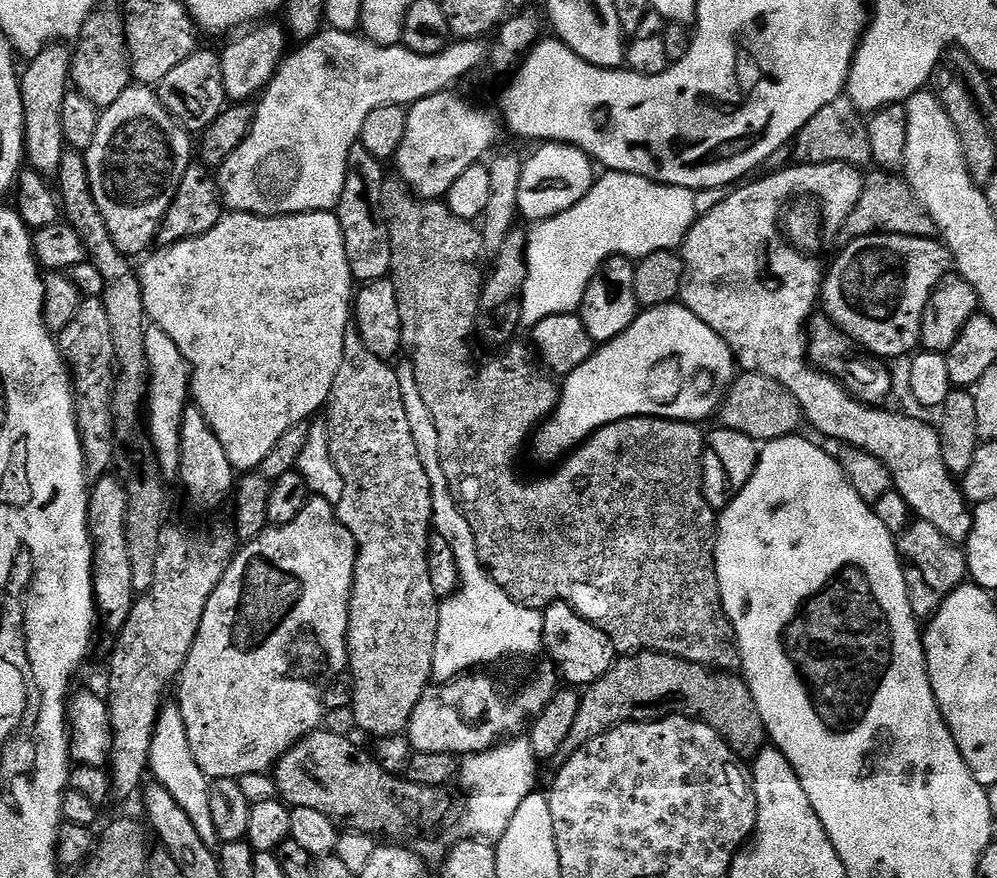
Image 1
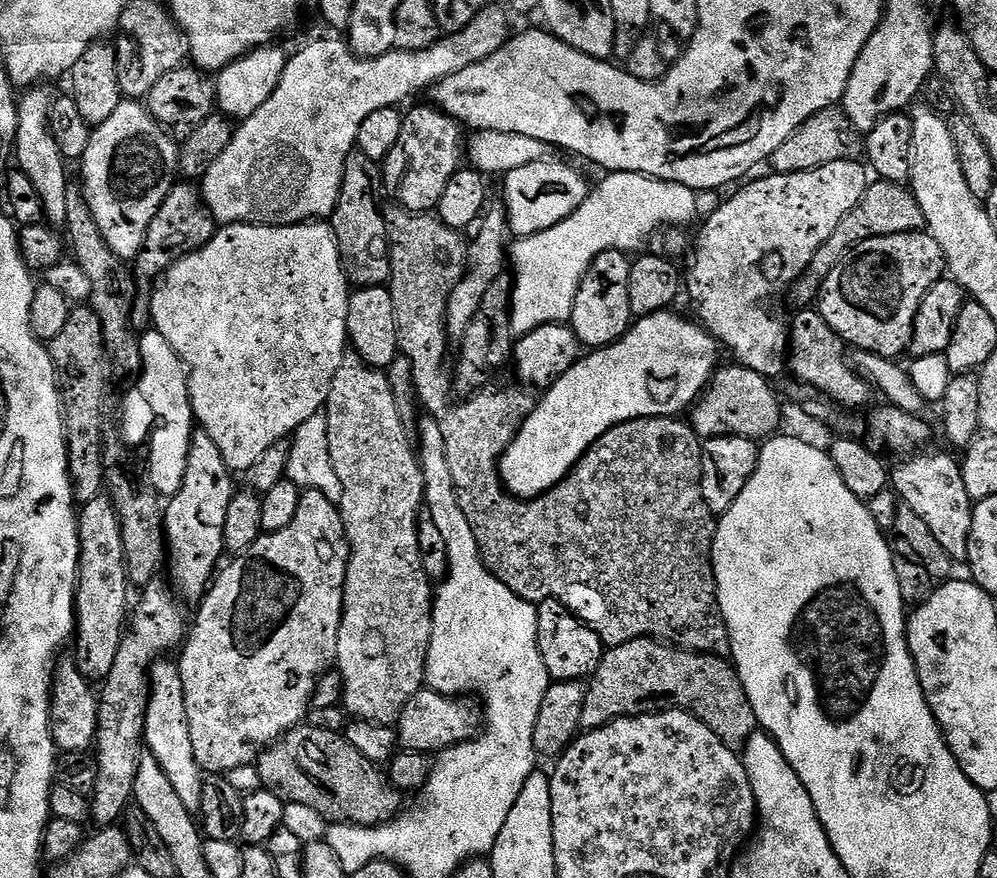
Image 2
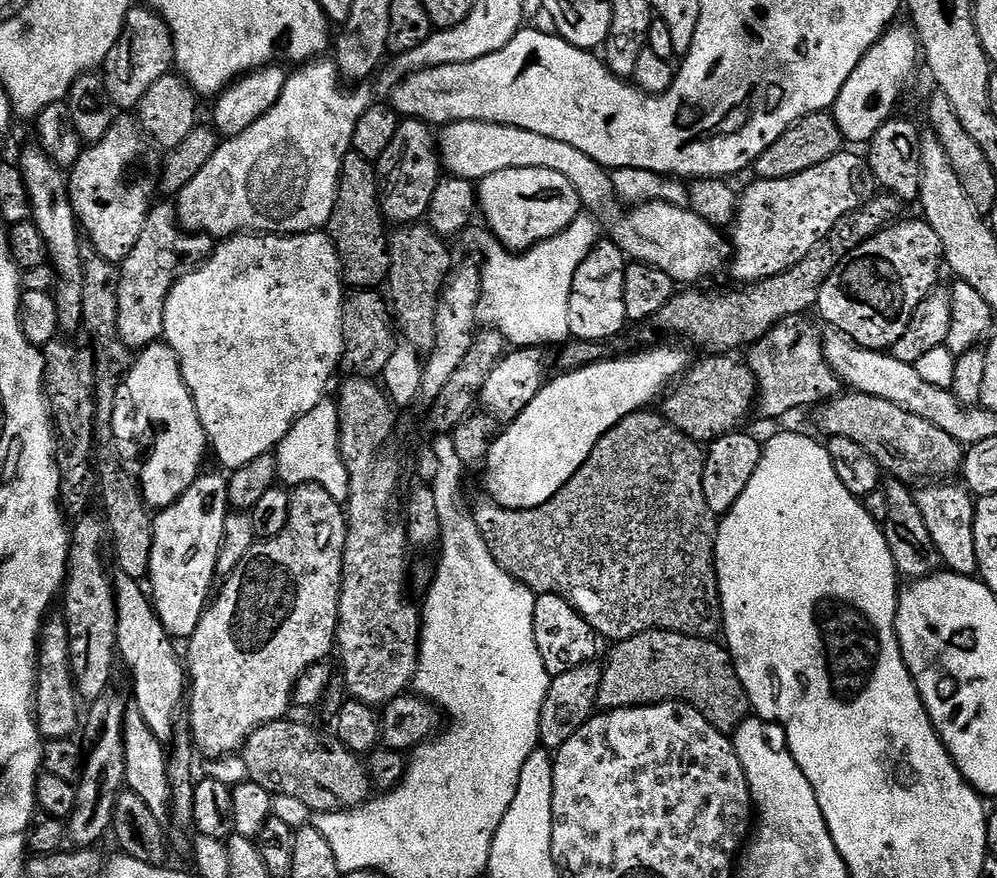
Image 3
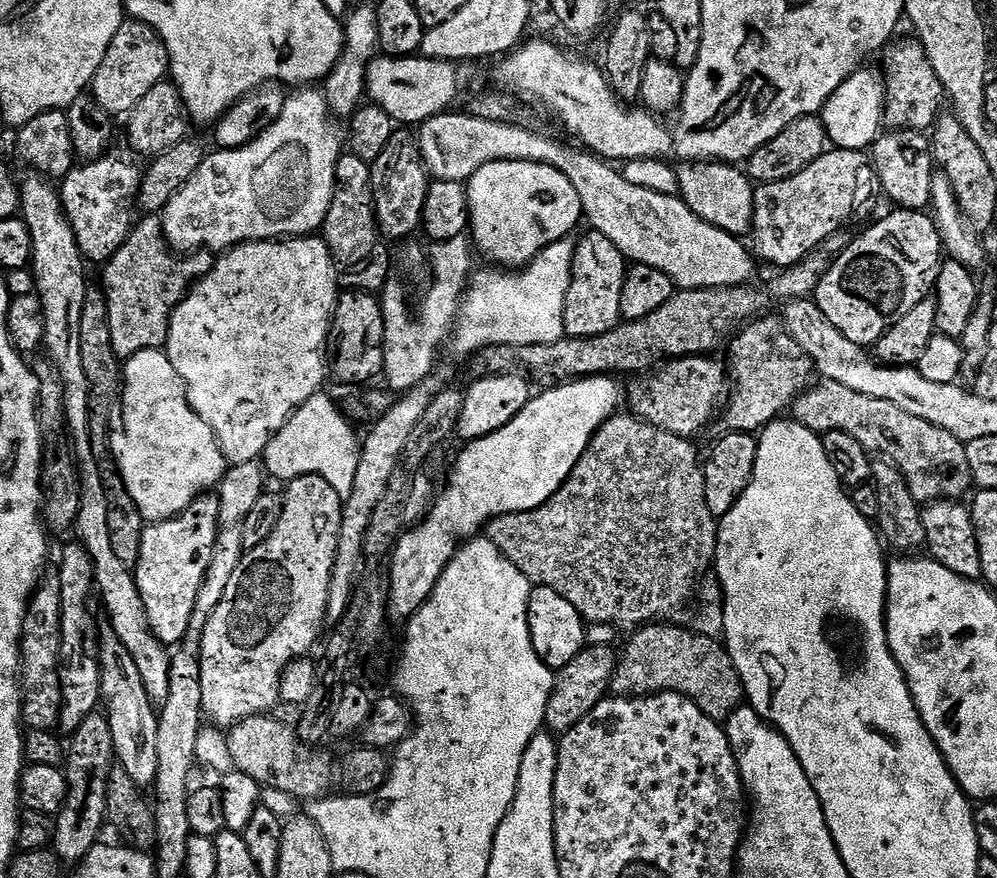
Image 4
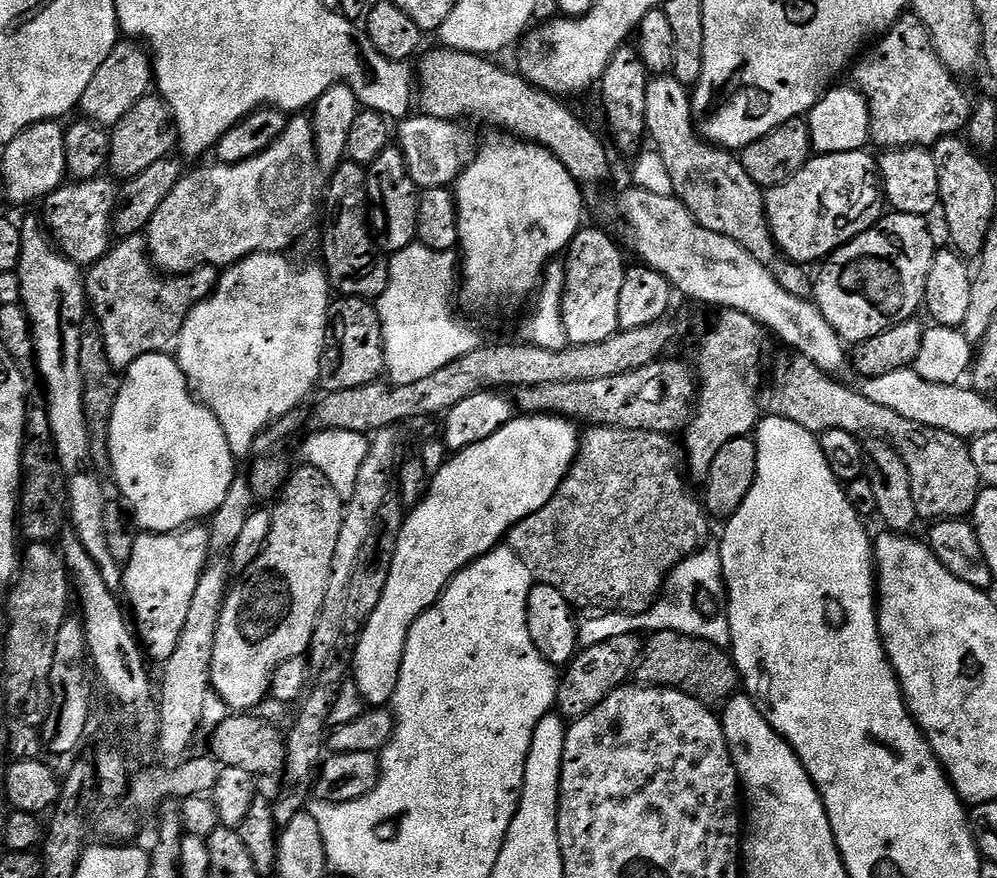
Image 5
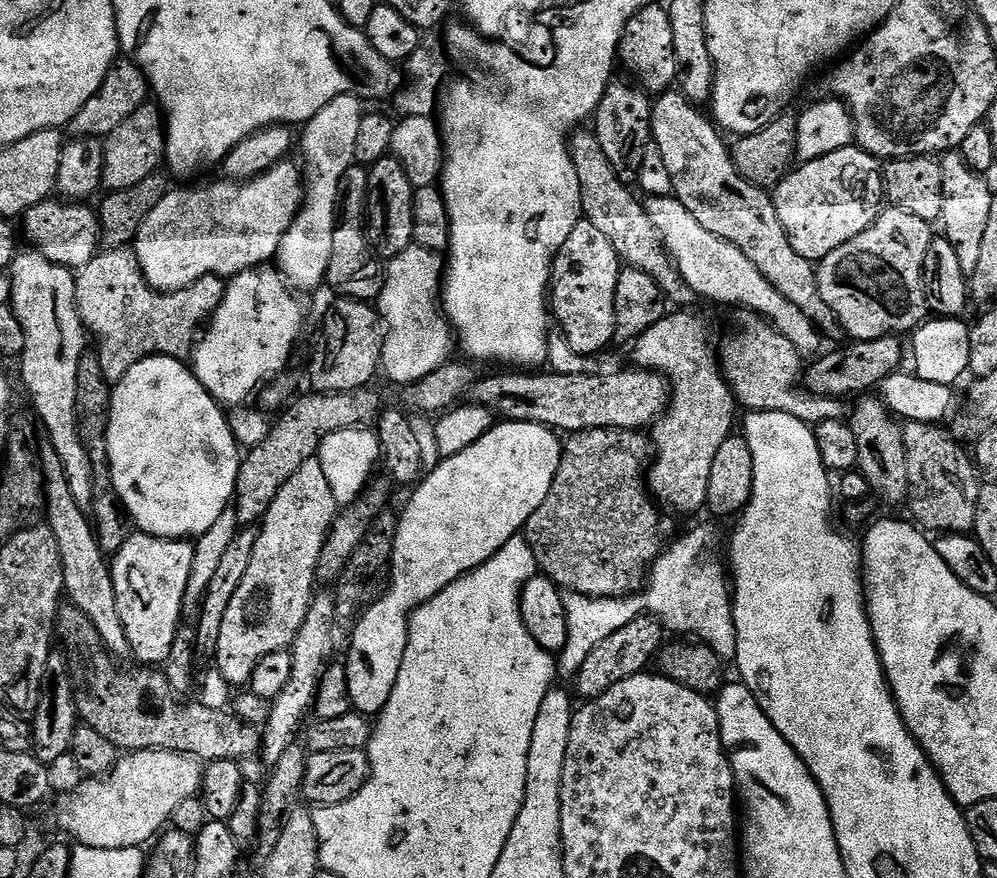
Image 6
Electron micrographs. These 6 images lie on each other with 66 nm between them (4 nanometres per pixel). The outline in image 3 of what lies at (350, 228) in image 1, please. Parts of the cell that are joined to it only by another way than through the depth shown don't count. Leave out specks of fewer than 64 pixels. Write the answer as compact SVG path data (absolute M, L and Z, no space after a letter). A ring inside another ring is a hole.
M348 152L343 159L339 192L328 230L338 243L343 279L353 289L376 290L387 281L392 259L388 257L390 244L384 228L386 224L379 206L375 163L362 158L357 152Z

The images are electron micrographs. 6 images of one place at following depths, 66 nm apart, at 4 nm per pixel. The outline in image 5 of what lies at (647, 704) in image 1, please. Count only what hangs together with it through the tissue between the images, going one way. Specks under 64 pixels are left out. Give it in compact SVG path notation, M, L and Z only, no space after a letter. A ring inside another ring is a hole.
M653 631L642 648L639 665L634 673L641 685L657 688L676 688L716 710L727 704L738 692L736 663L725 649L714 646L702 638L677 632Z

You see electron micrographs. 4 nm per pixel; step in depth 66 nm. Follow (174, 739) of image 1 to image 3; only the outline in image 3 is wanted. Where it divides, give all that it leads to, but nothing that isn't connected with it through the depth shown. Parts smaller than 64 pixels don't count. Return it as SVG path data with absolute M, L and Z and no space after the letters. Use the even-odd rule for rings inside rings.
M117 571L112 577L116 595L116 651L122 664L132 671L134 706L142 714L142 722L150 726L154 738L161 742L173 739L176 707L186 700L186 664L176 653L177 645L162 626L145 585Z

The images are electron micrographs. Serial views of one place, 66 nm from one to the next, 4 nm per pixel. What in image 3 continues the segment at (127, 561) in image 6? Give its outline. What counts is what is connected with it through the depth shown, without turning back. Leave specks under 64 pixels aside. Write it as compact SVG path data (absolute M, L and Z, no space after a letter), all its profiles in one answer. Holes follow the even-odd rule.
M215 471L197 476L178 502L159 509L152 518L154 546L150 546L146 588L162 626L176 642L188 641L194 630L198 630L213 595L212 583L218 580L218 554L222 550L230 505L228 476L223 471Z

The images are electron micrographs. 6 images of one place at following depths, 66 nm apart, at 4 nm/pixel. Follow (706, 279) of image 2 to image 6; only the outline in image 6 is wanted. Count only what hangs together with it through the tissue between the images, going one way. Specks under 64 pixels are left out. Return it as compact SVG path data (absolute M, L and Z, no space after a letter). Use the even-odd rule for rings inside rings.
M859 146L834 150L834 154L793 167L788 177L774 190L774 199L778 218L782 218L782 226L790 238L790 246L794 246L802 258L813 262L825 260L834 250L838 250L838 246L850 242L850 238L858 238L858 234L862 234L862 230L866 230L880 215L886 200L881 161L863 152Z

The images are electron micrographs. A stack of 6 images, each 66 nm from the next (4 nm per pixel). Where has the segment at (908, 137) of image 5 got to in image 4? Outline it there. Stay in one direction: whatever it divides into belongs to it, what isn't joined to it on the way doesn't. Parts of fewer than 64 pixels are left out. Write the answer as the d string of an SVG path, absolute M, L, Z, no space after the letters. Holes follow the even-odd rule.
M915 38L897 39L883 49L884 68L884 124L892 130L928 130L935 125L942 115L946 97L942 82L938 82L938 74L934 74L934 66L926 58L924 48Z

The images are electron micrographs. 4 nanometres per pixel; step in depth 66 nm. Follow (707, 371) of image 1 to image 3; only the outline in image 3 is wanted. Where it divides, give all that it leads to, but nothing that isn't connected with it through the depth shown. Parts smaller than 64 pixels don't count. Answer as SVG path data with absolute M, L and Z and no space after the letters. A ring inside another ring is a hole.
M648 348L645 352L636 352L633 356L613 355L606 360L600 360L597 364L591 364L585 368L579 368L567 374L557 375L557 380L549 379L539 394L514 418L511 424L503 429L504 433L497 435L488 446L488 455L482 461L484 468L484 488L489 492L491 499L498 506L510 510L522 510L523 508L537 508L566 482L590 458L594 446L607 434L622 418L630 414L647 409L661 399L687 373L690 367L690 359L680 348Z

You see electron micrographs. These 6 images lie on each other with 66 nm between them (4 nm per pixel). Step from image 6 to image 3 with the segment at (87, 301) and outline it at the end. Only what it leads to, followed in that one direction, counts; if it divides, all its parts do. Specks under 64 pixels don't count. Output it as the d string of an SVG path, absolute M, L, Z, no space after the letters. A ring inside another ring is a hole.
M164 202L168 204L153 203L148 210L148 217L146 218L146 226L142 230L142 234L138 238L138 242L134 242L134 250L130 250L130 254L126 254L124 261L118 265L118 279L116 282L116 294L118 296L118 334L122 338L122 342L127 348L139 350L142 348L149 348L151 344L157 343L164 334L164 310L166 308L166 298L170 294L170 290L178 283L186 274L190 274L195 268L201 268L203 264L210 259L216 252L217 241L213 237L207 236L204 232L191 233L185 232L180 227L180 219L176 217L176 205L172 202Z

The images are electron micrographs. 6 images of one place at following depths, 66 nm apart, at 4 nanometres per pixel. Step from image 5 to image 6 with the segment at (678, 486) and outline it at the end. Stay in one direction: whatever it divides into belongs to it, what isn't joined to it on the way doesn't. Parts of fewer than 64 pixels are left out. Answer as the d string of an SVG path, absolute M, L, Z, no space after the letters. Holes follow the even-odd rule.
M595 428L585 432L573 432L563 441L560 469L552 483L550 494L546 494L546 502L534 510L534 514L522 529L523 539L528 539L528 548L536 559L541 573L550 577L562 590L569 593L577 592L583 598L627 598L639 593L645 587L650 575L650 569L662 555L660 543L664 540L664 528L660 525L660 512L657 501L653 499L646 487L646 469L650 464L650 440L640 430L617 430L615 428Z

